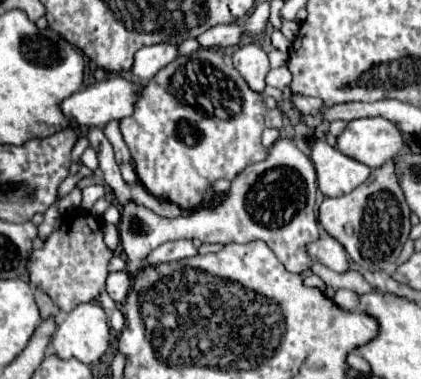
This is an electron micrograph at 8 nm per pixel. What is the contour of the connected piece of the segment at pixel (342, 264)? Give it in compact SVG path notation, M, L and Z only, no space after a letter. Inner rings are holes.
M320 237L306 245L306 251L314 263L322 263L332 271L346 271L348 269L348 253L334 237Z

